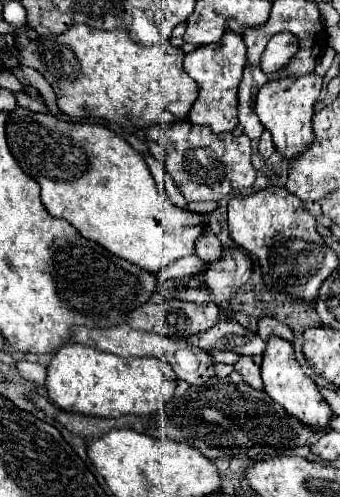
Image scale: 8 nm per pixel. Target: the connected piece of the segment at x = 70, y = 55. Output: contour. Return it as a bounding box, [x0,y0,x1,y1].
[19,23,199,129]

